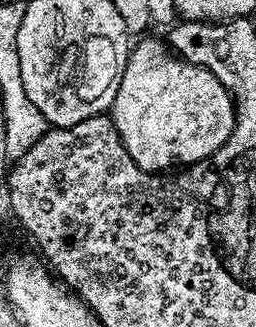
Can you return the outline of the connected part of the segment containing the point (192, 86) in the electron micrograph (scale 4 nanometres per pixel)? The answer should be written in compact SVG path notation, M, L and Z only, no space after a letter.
M162 40L159 41L143 41L136 49L134 46L130 50L119 90L109 110L121 143L125 143L125 151L129 151L133 163L146 173L161 173L172 167L204 161L222 147L235 126L235 102L228 95L227 88L207 69L180 60L168 52Z

